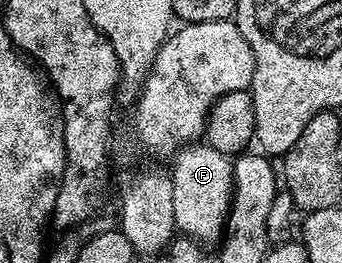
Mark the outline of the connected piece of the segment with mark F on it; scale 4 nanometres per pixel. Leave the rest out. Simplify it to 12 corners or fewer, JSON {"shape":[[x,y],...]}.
{"shape":[[184,145],[170,170],[176,231],[221,238],[232,197],[229,156]]}

